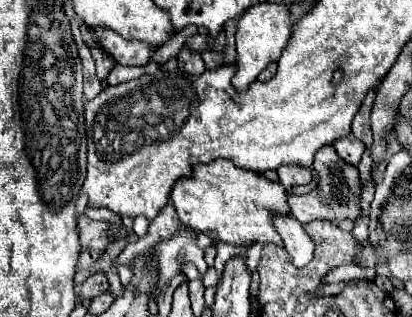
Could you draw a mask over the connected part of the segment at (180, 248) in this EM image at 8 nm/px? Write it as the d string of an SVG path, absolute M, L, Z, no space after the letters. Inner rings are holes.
M177 229L169 239L161 241L155 249L155 267L159 271L159 285L155 291L155 297L161 291L161 285L165 285L173 275L181 271L181 265L188 259L196 264L198 270L203 275L209 268L205 258L204 251L197 245L197 237L191 229Z

